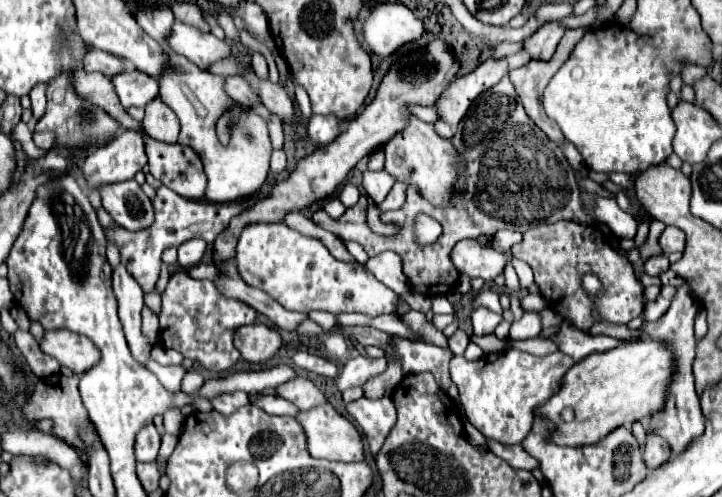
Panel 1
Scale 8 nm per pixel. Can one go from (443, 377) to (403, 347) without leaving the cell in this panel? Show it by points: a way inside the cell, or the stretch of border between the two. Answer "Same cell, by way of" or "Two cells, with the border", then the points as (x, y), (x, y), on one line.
Same cell, by way of (425, 363), (409, 360)

